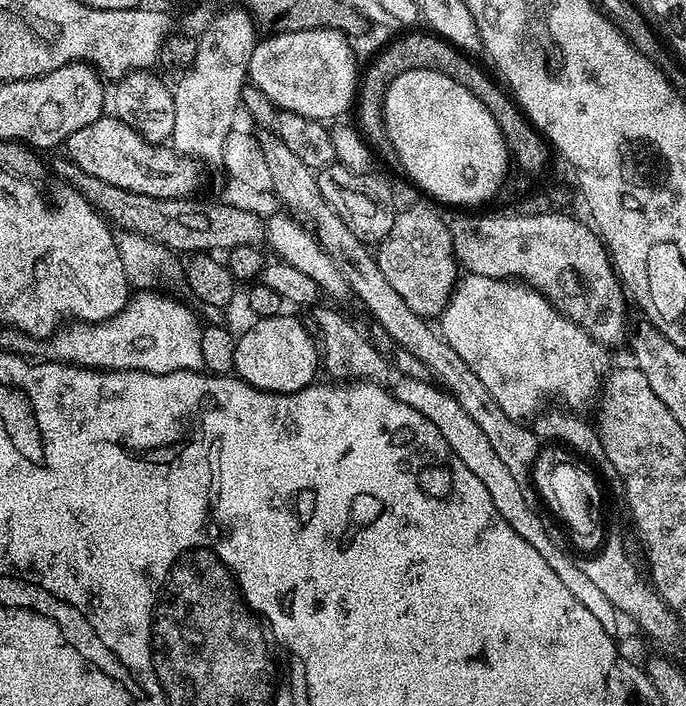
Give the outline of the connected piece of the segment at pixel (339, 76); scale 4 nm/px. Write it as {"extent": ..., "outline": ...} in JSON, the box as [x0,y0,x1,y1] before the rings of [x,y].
{"extent":[248,28,358,122],"outline":[[[311,28],[268,34],[250,54],[248,80],[281,112],[302,114],[321,122],[335,121],[353,107],[358,91],[358,68],[349,37],[334,28]]]}

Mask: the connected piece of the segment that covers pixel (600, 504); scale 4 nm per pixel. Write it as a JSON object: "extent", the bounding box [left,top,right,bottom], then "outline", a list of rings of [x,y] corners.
{"extent":[532,445,607,554],"outline":[[[543,445],[535,458],[532,485],[543,502],[568,528],[573,544],[571,547],[577,553],[591,554],[601,547],[607,537],[606,523],[604,524],[604,498],[597,478],[584,468],[586,466],[583,463],[576,464],[576,461],[577,457],[563,445]]]}

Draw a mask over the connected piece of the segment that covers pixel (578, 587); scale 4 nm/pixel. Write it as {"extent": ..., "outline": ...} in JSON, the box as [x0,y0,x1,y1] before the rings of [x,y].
{"extent":[394,376,644,662],"outline":[[[400,376],[396,381],[398,382],[396,388],[394,387],[394,394],[402,402],[406,402],[411,408],[418,410],[418,414],[430,418],[430,422],[434,422],[434,426],[438,426],[438,434],[442,434],[442,438],[446,438],[452,453],[458,458],[462,458],[462,463],[478,477],[478,482],[482,482],[482,486],[486,486],[490,498],[494,498],[494,510],[498,510],[498,514],[502,514],[502,518],[506,518],[506,522],[510,522],[514,534],[520,535],[525,542],[530,542],[530,546],[534,546],[534,550],[538,550],[538,554],[542,554],[542,558],[546,558],[550,570],[554,570],[554,574],[558,574],[558,578],[565,584],[566,590],[570,590],[570,594],[574,594],[574,598],[578,598],[578,602],[582,602],[582,606],[586,606],[586,610],[590,610],[590,614],[594,614],[594,618],[598,618],[598,622],[602,622],[602,630],[606,630],[606,634],[610,634],[612,641],[620,648],[621,656],[625,656],[627,660],[633,662],[641,661],[644,656],[640,642],[642,636],[636,627],[635,620],[627,614],[622,614],[614,606],[614,602],[610,602],[610,598],[606,598],[606,594],[602,594],[601,588],[582,571],[580,560],[571,551],[568,551],[569,553],[563,552],[556,545],[556,540],[548,533],[543,518],[528,505],[528,500],[524,497],[527,496],[526,490],[522,486],[518,486],[518,482],[514,482],[510,470],[506,470],[506,466],[494,451],[494,446],[490,446],[486,434],[482,434],[478,422],[474,422],[474,418],[470,418],[470,414],[466,414],[466,410],[462,410],[462,406],[458,406],[456,399],[449,392],[445,392],[443,388],[433,383],[432,380],[419,381],[417,378]]]}

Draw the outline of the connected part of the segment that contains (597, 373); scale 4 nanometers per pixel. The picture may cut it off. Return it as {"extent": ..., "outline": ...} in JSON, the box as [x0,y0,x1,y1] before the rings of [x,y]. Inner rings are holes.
{"extent":[438,275,610,421],"outline":[[[465,275],[453,288],[448,305],[438,317],[438,331],[454,354],[458,354],[458,358],[478,374],[482,386],[490,390],[498,406],[502,406],[512,420],[531,421],[541,415],[543,408],[540,407],[555,396],[564,403],[561,405],[565,409],[580,410],[578,408],[586,407],[601,395],[602,385],[610,371],[609,349],[605,345],[562,315],[538,289],[513,279]]]}

